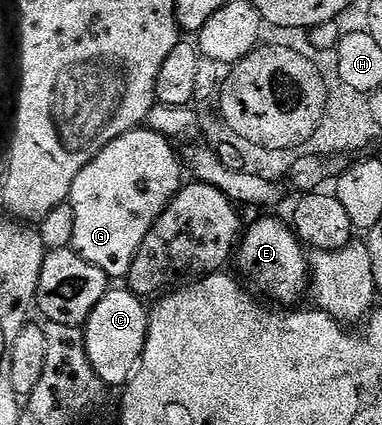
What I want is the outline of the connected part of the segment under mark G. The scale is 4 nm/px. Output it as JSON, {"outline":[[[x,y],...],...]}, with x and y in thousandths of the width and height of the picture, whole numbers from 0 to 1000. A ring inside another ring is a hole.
{"outline":[[[343,306],[277,339],[194,424],[183,468],[194,489],[186,586],[246,631],[267,631],[285,659],[332,656],[382,546],[474,442],[476,372],[450,344],[442,327],[401,306]]]}

